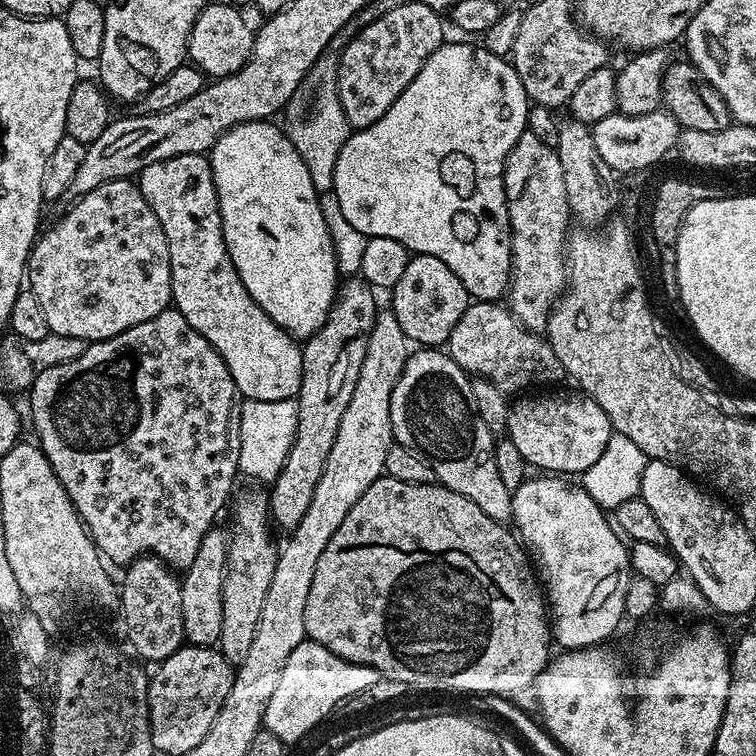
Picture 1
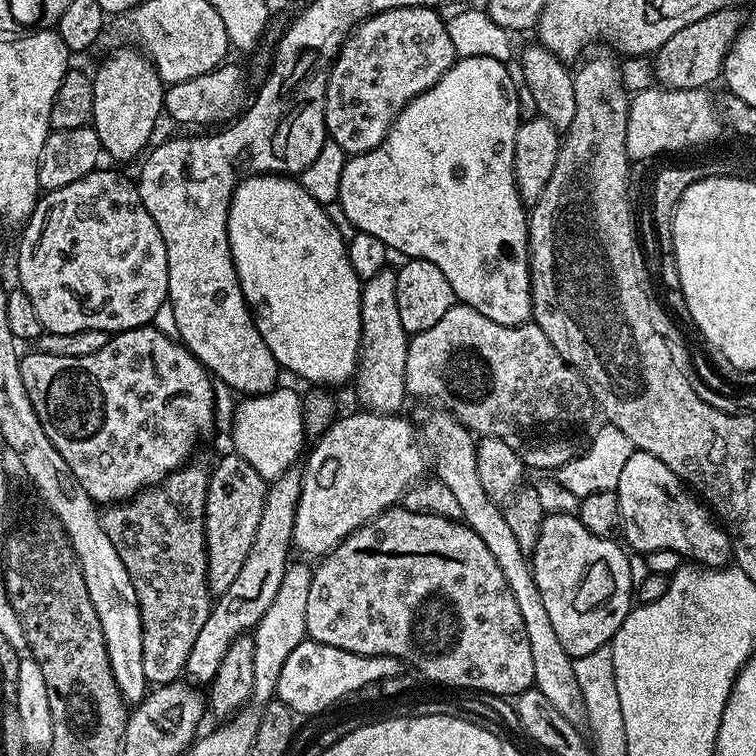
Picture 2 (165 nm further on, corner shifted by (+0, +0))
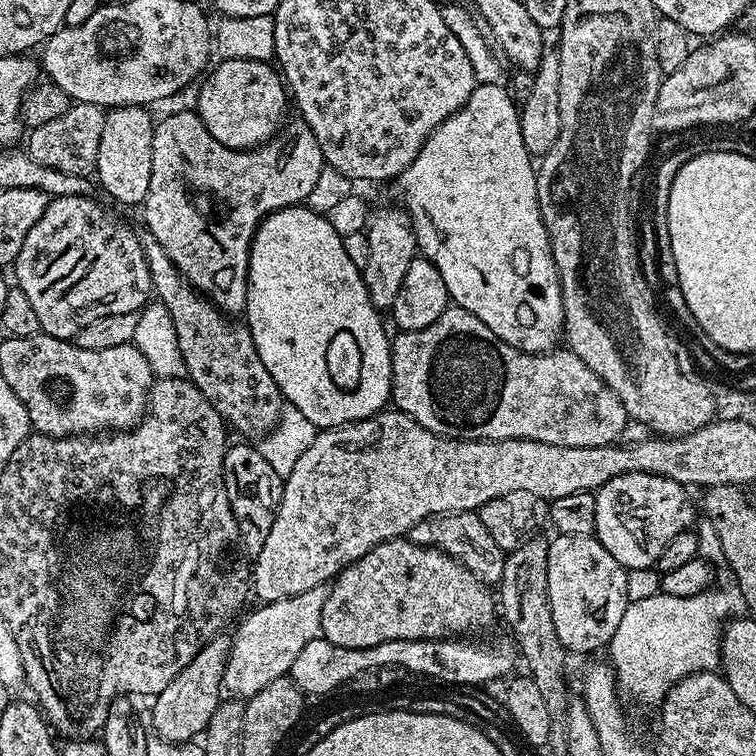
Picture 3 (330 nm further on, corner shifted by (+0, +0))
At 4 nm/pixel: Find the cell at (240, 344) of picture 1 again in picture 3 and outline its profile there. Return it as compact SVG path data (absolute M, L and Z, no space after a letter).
M188 110L188 112L172 112L161 122L161 124L159 121L154 127L152 161L150 162L150 190L146 194L146 198L142 205L142 211L144 211L144 224L148 227L145 228L147 235L153 236L158 242L158 246L162 246L162 250L166 250L166 254L170 254L170 262L174 262L174 266L188 280L188 283L191 284L197 292L207 296L208 299L225 314L243 313L244 307L246 306L248 255L250 254L250 246L252 245L252 239L256 233L256 227L258 227L260 221L263 220L264 217L269 216L271 212L303 205L314 188L318 176L325 167L324 155L318 146L318 142L314 138L314 134L308 129L307 124L303 122L295 123L296 124L289 123L286 132L289 132L292 136L296 136L296 140L280 140L281 138L273 138L269 140L268 143L261 144L258 148L250 148L247 150L222 146L222 142L218 142L218 138L214 138L210 134L210 130L206 130L202 118L197 116L195 111L192 110Z

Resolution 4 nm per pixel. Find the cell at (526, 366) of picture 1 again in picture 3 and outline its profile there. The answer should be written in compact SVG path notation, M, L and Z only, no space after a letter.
M449 306L442 314L442 318L438 318L438 322L430 322L426 330L395 333L392 340L390 400L395 411L404 412L410 418L414 418L418 426L426 426L426 430L439 436L448 436L452 440L533 440L534 442L546 442L550 446L606 446L617 443L623 437L624 428L630 419L626 406L622 406L618 394L614 394L614 390L610 390L610 386L606 386L606 382L602 382L598 374L594 374L594 370L590 370L590 366L586 366L586 362L578 358L578 354L569 352L564 346L557 347L550 352L523 352L502 342L502 338L498 338L498 334L494 334L494 330L486 326L486 322L478 322L474 314L455 306Z

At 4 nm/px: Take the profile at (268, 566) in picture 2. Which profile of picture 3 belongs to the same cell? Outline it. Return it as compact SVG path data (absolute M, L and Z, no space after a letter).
M227 635L215 636L206 646L202 646L202 650L198 650L198 654L194 654L190 666L186 666L186 670L182 670L182 674L178 674L178 678L174 678L170 686L166 686L166 690L154 697L150 704L153 710L150 728L155 735L170 743L182 744L195 741L205 732L222 699L224 667L228 661L229 647Z

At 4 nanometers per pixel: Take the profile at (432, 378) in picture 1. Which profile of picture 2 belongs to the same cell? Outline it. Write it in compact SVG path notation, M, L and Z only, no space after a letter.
M420 406L416 416L414 415L414 424L423 447L430 453L431 463L432 460L436 463L435 479L453 492L456 501L462 506L463 523L470 525L474 534L478 534L478 538L486 542L490 554L494 554L494 562L498 562L506 577L506 584L510 586L514 600L518 602L522 622L526 625L526 636L530 638L530 654L534 657L535 688L546 694L546 698L550 698L554 710L558 710L562 718L566 718L571 724L583 725L587 710L577 675L574 674L574 659L566 654L562 642L558 642L558 633L554 631L554 625L550 623L550 613L542 602L542 590L538 590L538 582L534 582L529 557L518 546L518 538L514 538L514 533L506 522L505 509L497 501L490 499L482 488L482 481L478 478L476 440L473 433L451 412L439 406Z

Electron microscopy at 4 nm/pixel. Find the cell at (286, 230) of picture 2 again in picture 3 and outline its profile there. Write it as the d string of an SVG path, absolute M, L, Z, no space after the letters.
M293 206L271 212L264 217L256 227L256 233L248 255L248 289L246 290L246 306L243 315L250 334L254 338L254 346L258 350L258 358L262 358L262 366L270 370L270 378L278 386L280 395L291 407L302 410L305 418L310 418L318 430L325 428L340 428L343 424L353 424L373 416L375 412L385 411L392 394L392 340L390 332L384 329L381 309L375 308L370 302L368 291L364 285L364 273L361 268L354 266L346 254L344 237L334 230L327 215L320 215L307 206Z

